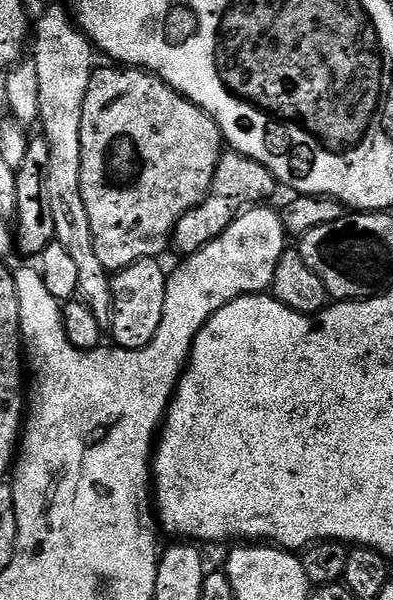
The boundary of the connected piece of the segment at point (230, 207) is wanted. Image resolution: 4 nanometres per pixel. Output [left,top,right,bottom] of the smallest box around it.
[173,149,277,256]

